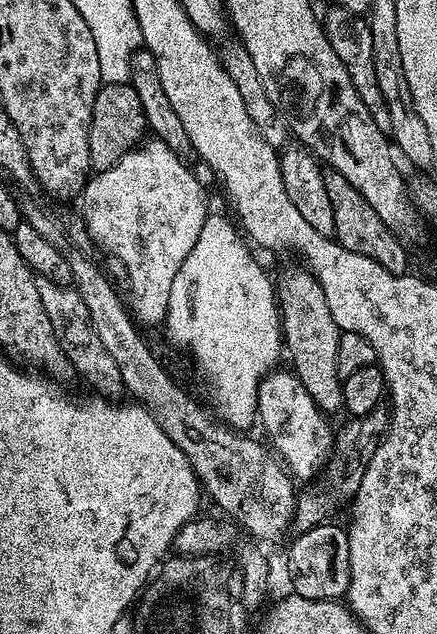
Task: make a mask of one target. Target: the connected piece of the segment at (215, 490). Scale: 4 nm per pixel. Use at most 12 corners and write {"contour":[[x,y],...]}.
{"contour":[[65,250],[125,390],[255,540],[297,505],[279,458],[170,378],[127,302]]}

